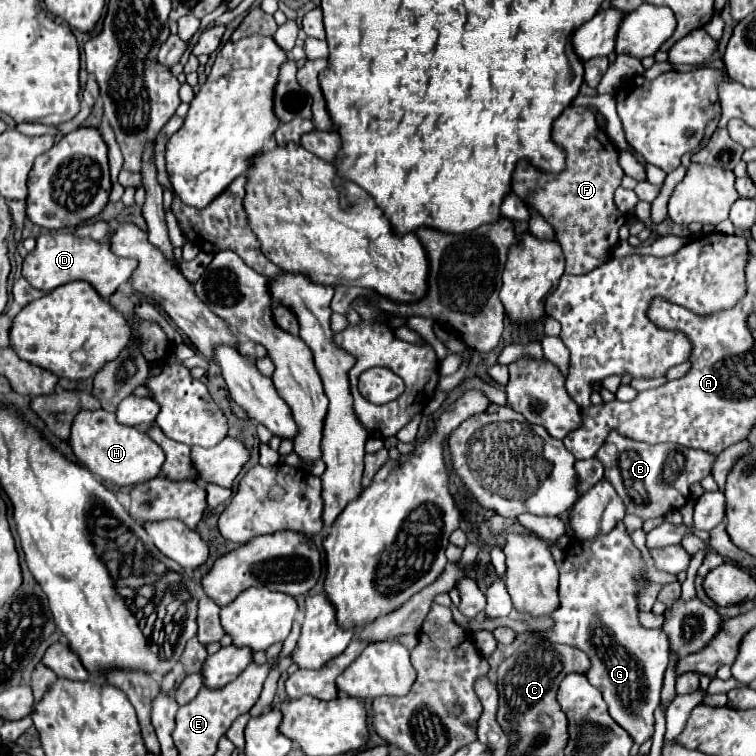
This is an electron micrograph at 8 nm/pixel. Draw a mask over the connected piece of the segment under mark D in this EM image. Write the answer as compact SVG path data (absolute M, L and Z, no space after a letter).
M61 229L44 233L37 237L35 249L23 259L21 275L35 287L45 293L57 289L59 285L65 285L69 281L89 281L93 289L103 297L109 299L121 283L127 283L137 263L133 259L117 257L111 253L109 243L97 243L93 239L79 239L73 235L73 231Z

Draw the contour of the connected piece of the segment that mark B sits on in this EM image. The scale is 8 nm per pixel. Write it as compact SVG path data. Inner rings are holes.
M611 431L607 435L597 457L605 467L605 479L613 483L615 491L625 501L627 511L643 519L661 517L683 507L689 497L689 487L707 477L715 463L715 455L701 449L689 449L675 443L649 445L625 437L619 431Z

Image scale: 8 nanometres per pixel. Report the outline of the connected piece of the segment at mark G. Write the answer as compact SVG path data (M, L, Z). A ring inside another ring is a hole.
M619 521L609 533L597 535L593 539L573 537L565 549L565 559L561 563L559 579L559 607L549 615L553 627L545 631L531 631L535 637L549 643L565 643L581 649L589 655L591 667L587 679L593 687L599 687L607 705L609 715L631 735L637 745L643 745L653 737L655 731L655 709L659 707L659 693L663 687L663 675L669 665L669 645L661 629L645 629L639 625L639 595L647 587L643 581L645 561L641 551L633 545L623 521Z

